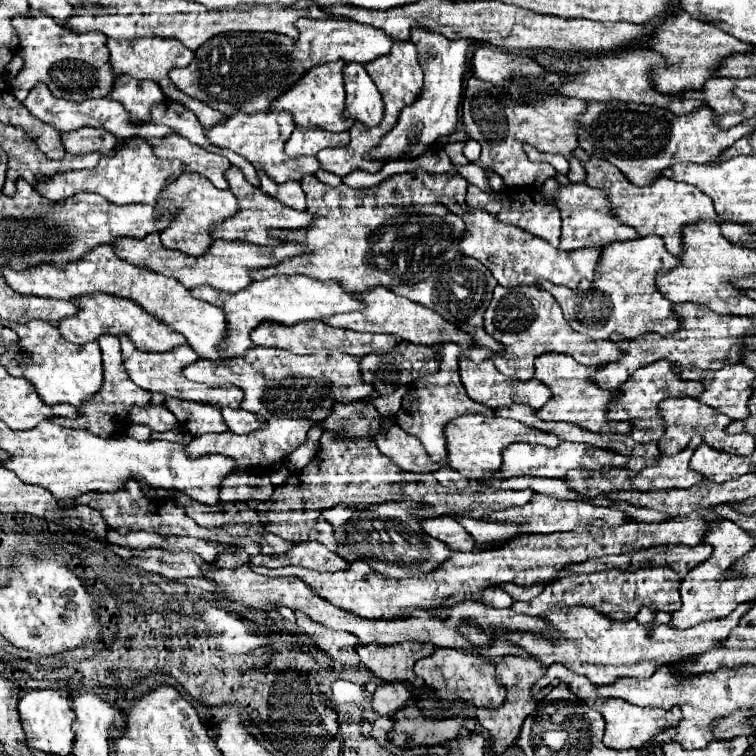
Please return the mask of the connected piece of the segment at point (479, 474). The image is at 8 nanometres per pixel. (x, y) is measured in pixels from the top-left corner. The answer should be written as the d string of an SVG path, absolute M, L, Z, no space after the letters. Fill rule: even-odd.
M462 415L450 421L446 427L446 441L448 441L448 457L450 467L460 471L466 479L482 479L492 477L502 467L502 451L512 443L542 443L556 447L562 439L554 433L544 433L540 429L526 427L524 423L502 419L502 417L484 417L484 415Z

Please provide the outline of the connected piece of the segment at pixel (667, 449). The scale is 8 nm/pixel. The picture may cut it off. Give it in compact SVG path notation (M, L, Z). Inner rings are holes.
M670 397L664 399L662 405L662 417L666 423L666 433L664 437L658 441L658 449L664 455L676 455L680 453L688 441L692 439L692 435L702 435L704 443L718 449L718 451L726 451L726 453L734 453L734 455L748 455L754 449L754 435L750 433L738 433L738 435L728 435L726 427L730 425L730 417L726 417L724 413L720 413L718 409L712 409L708 405L704 405L702 401L698 401L696 397Z

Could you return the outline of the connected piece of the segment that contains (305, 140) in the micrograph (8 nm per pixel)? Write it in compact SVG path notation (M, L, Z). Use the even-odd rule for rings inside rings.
M296 127L292 137L286 143L286 153L292 157L300 155L316 155L324 147L344 147L348 145L350 135L348 131L332 133L324 129L300 129Z

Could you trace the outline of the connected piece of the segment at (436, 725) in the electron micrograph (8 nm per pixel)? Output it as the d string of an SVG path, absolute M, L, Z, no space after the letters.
M410 703L400 713L392 715L394 729L388 733L388 737L398 747L414 747L414 745L436 745L442 741L456 739L460 729L464 727L464 717L454 715L446 719L432 719L424 717L422 711Z

